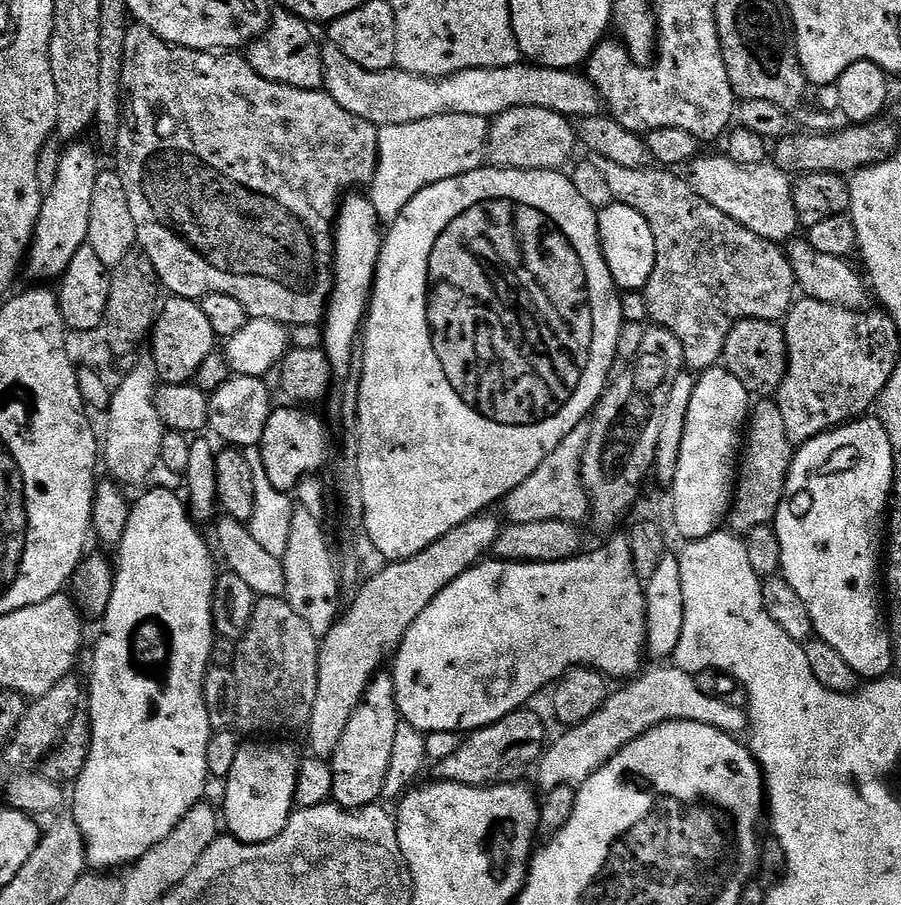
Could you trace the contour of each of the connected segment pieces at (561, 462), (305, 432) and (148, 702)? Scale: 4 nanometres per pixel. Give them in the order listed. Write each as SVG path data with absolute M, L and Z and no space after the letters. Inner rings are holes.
M580 424L560 443L514 490L510 490L502 501L508 524L525 524L526 522L550 522L551 520L587 521L590 516L588 492L580 481L580 463L586 450L589 425Z
M287 407L273 409L258 447L266 474L274 488L291 493L307 475L315 475L325 466L330 446L328 432L316 417L305 415L303 409Z
M156 488L156 489L154 489L154 490L153 490L153 492L148 492L148 493L146 493L146 494L145 494L145 496L144 496L144 497L142 497L142 498L141 498L141 500L140 500L140 501L138 501L138 502L137 502L137 504L136 504L136 502L135 502L135 503L133 503L133 504L132 504L132 505L131 505L131 508L130 508L130 509L131 509L131 512L130 512L130 514L129 514L129 520L128 520L128 521L127 521L127 522L126 522L126 528L125 528L125 534L124 534L124 537L123 537L123 538L122 538L122 540L121 540L121 542L120 542L120 545L119 545L119 547L118 547L118 553L120 553L120 564L119 564L119 560L118 560L118 563L117 563L117 564L116 564L116 565L115 565L115 568L114 568L114 571L115 571L115 574L116 574L116 581L115 581L115 582L114 582L114 590L113 590L113 591L112 591L112 597L111 597L111 598L110 598L110 606L109 606L109 607L108 607L108 609L107 609L107 610L106 610L106 614L105 614L105 615L104 615L104 619L103 619L103 621L102 621L102 627L104 627L104 633L102 633L102 634L101 634L101 636L100 636L100 645L98 645L98 646L97 646L97 648L96 648L96 653L94 653L94 654L93 654L93 656L92 656L92 685L90 685L90 686L89 686L89 685L87 685L87 688L86 688L86 711L87 711L87 714L88 714L88 718L89 718L89 720L91 720L91 722L92 722L92 741L91 741L91 742L90 742L90 754L89 754L89 755L88 755L88 757L87 757L87 758L86 758L86 766L85 766L85 767L84 767L84 769L83 769L83 770L82 770L82 774L81 774L81 775L80 775L80 777L79 777L79 778L77 778L77 779L76 779L76 781L74 781L74 787L73 787L73 788L76 788L76 789L74 789L74 790L73 790L73 792L70 792L70 808L71 808L71 804L72 804L72 809L70 809L70 815L71 815L71 817L72 817L72 819L73 819L73 820L76 820L76 821L77 821L77 822L78 822L78 830L82 830L82 838L83 838L83 839L84 839L84 845L86 845L86 847L88 847L88 868L89 868L89 869L92 869L92 870L120 870L120 869L116 869L116 868L120 868L120 867L122 867L122 868L121 868L121 869L123 869L123 868L124 868L124 867L125 867L125 866L131 866L131 865L133 865L133 864L135 864L135 863L136 863L136 861L138 861L138 860L140 860L140 859L141 859L141 858L142 858L142 854L146 854L146 850L154 850L154 846L158 846L158 842L162 842L162 838L166 838L166 834L170 834L170 830L174 830L174 826L178 826L178 822L182 822L182 818L186 818L186 814L190 814L190 810L191 810L191 809L192 809L192 808L193 808L193 806L194 806L194 805L195 805L195 804L199 804L199 803L201 803L201 801L203 801L203 800L204 800L204 799L205 799L205 796L204 796L204 791L206 791L206 790L207 790L207 788L208 788L208 783L210 783L210 777L209 777L209 775L208 775L208 767L207 767L207 766L206 766L206 746L210 746L210 738L211 738L211 737L212 737L212 733L213 733L213 730L212 730L212 727L211 727L211 726L210 726L210 714L206 714L206 698L205 698L205 697L204 697L204 675L206 675L206 673L207 673L207 672L208 672L208 670L209 670L209 667L210 667L210 665L211 665L211 650L212 650L212 647L213 647L213 646L214 646L214 645L215 645L215 642L216 642L216 639L217 639L217 634L216 634L216 629L215 629L215 628L213 628L213 627L212 627L212 599L213 599L213 598L214 598L214 588L215 588L215 586L216 586L216 577L217 577L217 575L218 575L218 567L217 567L217 568L216 568L216 560L217 560L217 557L216 557L216 556L215 556L215 555L214 555L214 552L213 552L213 549L212 549L212 548L211 548L211 547L210 547L210 544L209 544L209 548L210 548L210 549L208 549L208 544L207 544L207 542L206 542L206 541L204 541L204 536L203 536L203 534L202 534L202 533L200 533L200 532L199 532L199 530L198 530L198 529L196 529L196 528L199 528L199 527L198 527L198 524L197 524L197 521L195 521L195 520L193 520L193 519L192 519L192 517L191 517L191 515L190 515L190 513L189 513L189 511L188 511L188 509L187 509L187 507L186 507L186 504L185 504L185 501L184 501L184 500L183 500L183 499L181 499L181 497L180 497L180 500L179 500L179 498L178 498L178 497L176 497L176 496L175 496L175 494L174 494L174 493L172 493L172 492L171 492L171 490L170 490L170 489L168 489L168 488Z

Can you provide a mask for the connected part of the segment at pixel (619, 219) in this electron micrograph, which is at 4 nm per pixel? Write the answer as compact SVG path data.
M613 202L599 209L596 221L600 231L600 249L617 289L626 293L647 288L656 262L654 230L650 230L650 222L646 222L646 218L642 218L642 214L627 202Z

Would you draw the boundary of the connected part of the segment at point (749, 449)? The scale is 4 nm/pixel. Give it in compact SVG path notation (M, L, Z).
M764 398L757 404L760 405L751 409L746 425L746 439L734 481L732 507L726 517L727 527L737 534L747 534L775 521L794 455L794 445L790 438L786 438L786 425L782 423L782 412L778 410L775 399Z

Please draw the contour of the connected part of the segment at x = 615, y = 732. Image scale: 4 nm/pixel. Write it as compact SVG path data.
M656 666L643 671L637 678L631 679L625 688L620 688L609 695L608 700L594 714L578 726L561 731L556 741L547 745L546 751L538 761L540 784L544 790L560 787L563 784L579 786L613 760L630 742L644 736L654 726L671 720L682 722L702 722L714 726L729 734L747 733L750 725L744 708L735 708L726 702L718 702L702 690L698 690L695 675L675 666Z

